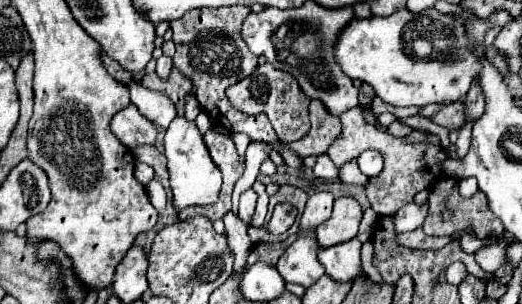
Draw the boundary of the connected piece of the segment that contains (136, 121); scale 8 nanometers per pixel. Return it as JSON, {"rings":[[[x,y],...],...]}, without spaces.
{"rings":[[[134,104],[120,110],[112,118],[110,128],[126,148],[136,148],[136,146],[146,146],[146,144],[154,146],[156,144],[156,136],[158,136],[156,126],[150,120],[146,120]]]}

